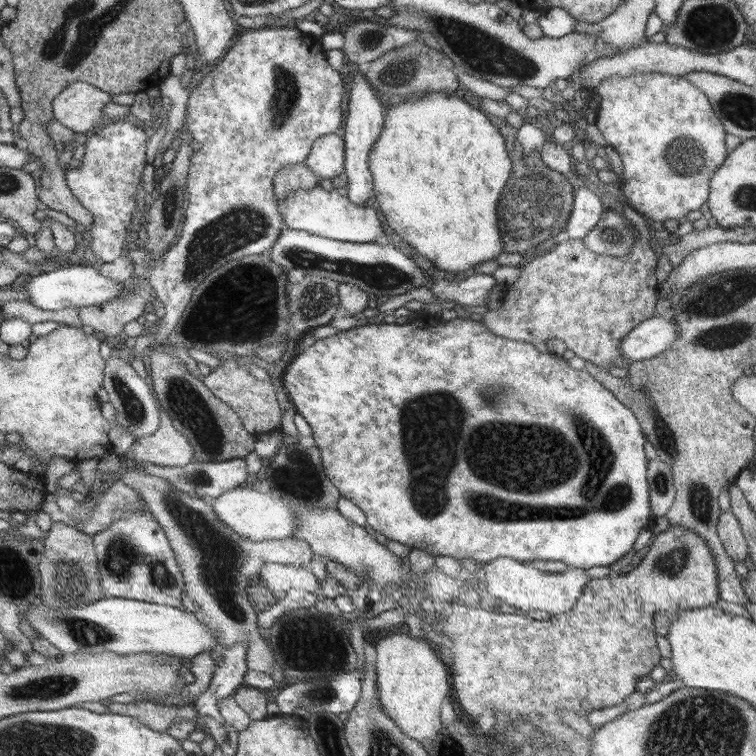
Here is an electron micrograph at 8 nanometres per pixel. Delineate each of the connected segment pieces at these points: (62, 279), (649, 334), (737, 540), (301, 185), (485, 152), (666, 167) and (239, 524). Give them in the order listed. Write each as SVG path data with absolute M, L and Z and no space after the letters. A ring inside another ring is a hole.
M68 265L68 267L50 268L46 273L33 277L25 287L25 292L31 297L30 302L43 310L61 310L68 306L91 306L103 304L122 293L122 283L108 279L97 270L97 265Z
M653 315L640 322L620 342L623 363L653 358L678 339L677 325L665 315Z
M729 511L719 513L717 533L731 562L744 562L748 552L746 539L738 520Z
M304 163L282 166L274 176L274 198L281 200L289 191L309 190L316 187L320 179Z
M441 93L425 94L419 100L394 100L386 108L384 128L368 156L374 180L375 205L395 234L412 246L417 254L443 272L468 272L473 266L494 260L502 254L497 230L497 200L511 174L506 142L497 128L469 104Z
M651 72L637 73L627 78L614 74L598 82L594 94L601 99L594 124L622 162L622 179L618 181L627 204L648 222L663 223L671 218L681 221L687 212L698 210L707 200L710 178L726 160L723 126L715 120L707 96L682 76Z
M251 485L229 490L218 498L210 500L215 518L229 530L251 542L291 537L294 532L294 520L292 520L292 510L288 506L289 504L283 503L279 497L273 497L270 493L263 494L254 490Z

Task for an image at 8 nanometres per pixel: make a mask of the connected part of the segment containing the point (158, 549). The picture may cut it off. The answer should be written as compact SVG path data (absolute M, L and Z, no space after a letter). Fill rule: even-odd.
M139 496L137 498L138 510L92 535L102 591L107 597L135 599L185 610L179 599L184 580L175 562L174 551L169 550L170 544L167 544L165 536L159 534L159 525L148 512L143 499Z

